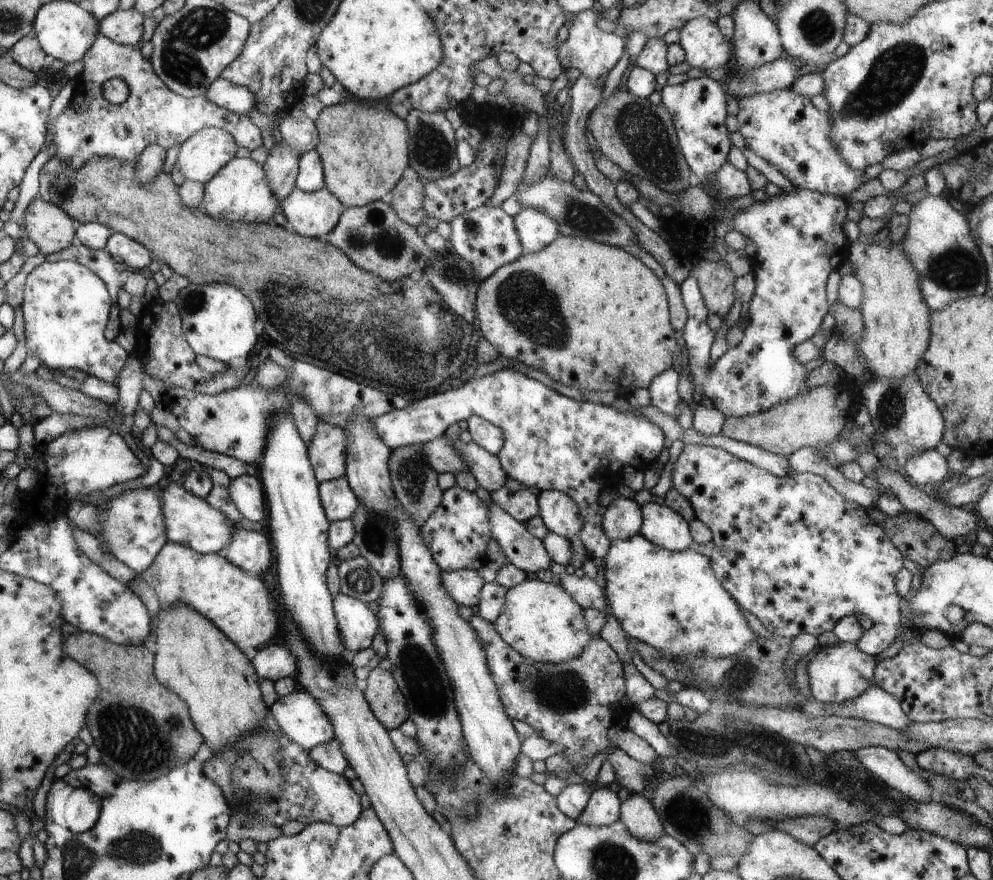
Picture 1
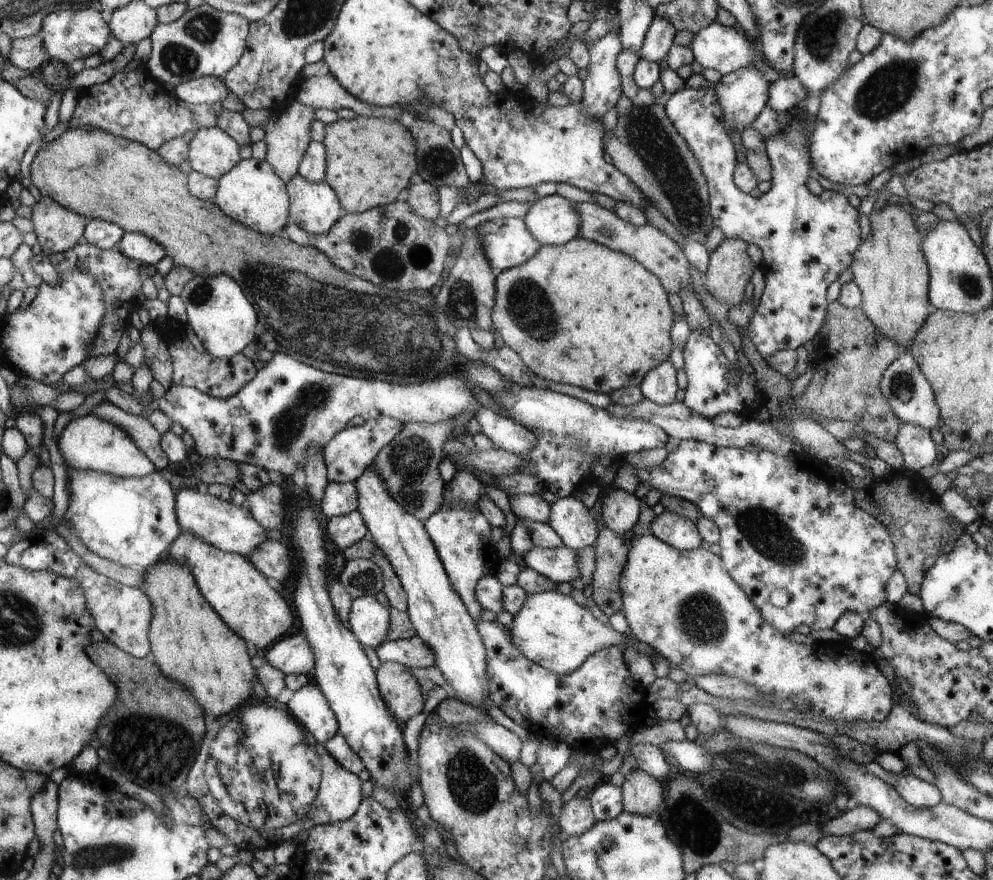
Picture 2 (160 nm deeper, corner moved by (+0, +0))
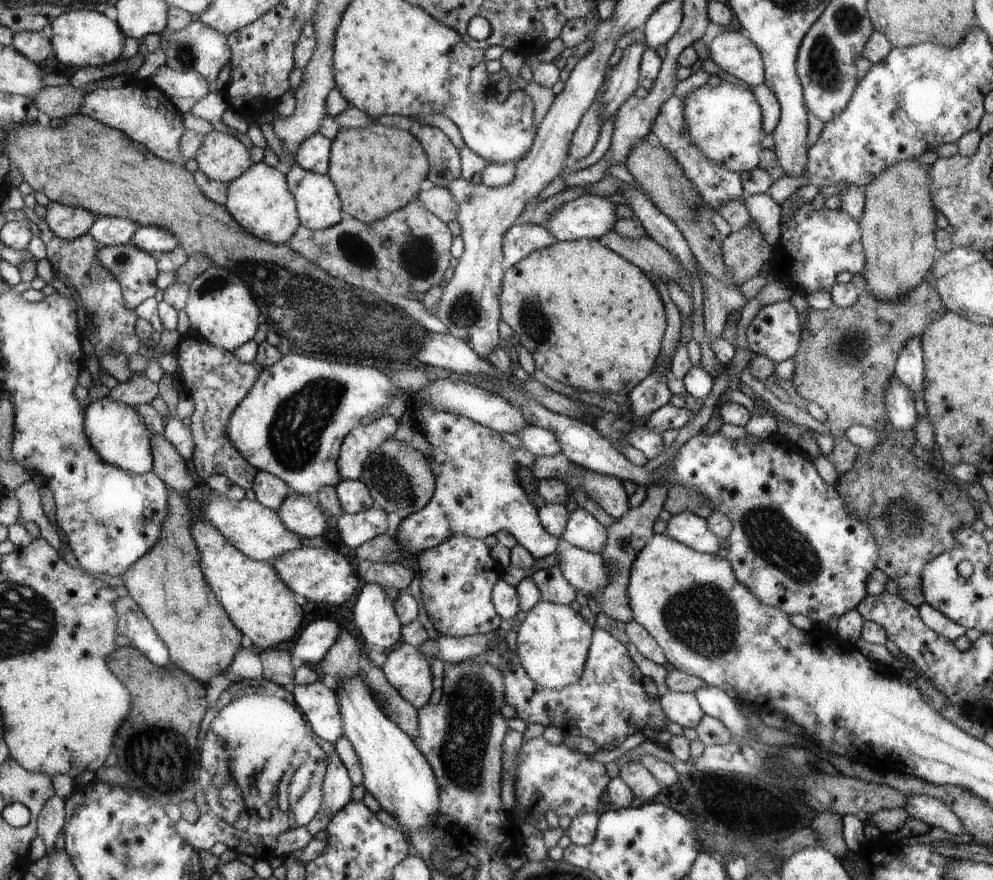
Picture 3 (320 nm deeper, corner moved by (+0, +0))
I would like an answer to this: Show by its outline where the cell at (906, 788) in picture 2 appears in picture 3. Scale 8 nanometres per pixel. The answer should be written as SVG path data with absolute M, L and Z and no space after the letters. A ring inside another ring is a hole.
M911 794L907 796L907 806L904 808L922 822L931 827L937 826L948 832L948 834L959 834L966 832L964 821L941 800L926 795Z

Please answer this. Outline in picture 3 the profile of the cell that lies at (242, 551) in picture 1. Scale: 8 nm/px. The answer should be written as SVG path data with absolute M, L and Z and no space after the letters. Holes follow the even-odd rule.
M303 546L295 551L285 552L275 558L272 564L292 592L296 592L303 600L308 598L310 602L326 602L326 604L340 606L346 600L350 600L362 586L362 582L356 576L354 566L342 554L338 554L338 551L328 547Z

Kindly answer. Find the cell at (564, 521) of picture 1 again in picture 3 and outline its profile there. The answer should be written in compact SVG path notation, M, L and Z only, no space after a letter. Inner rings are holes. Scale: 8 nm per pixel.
M582 507L571 508L566 526L561 538L576 548L601 553L607 546L606 528L590 512L582 510Z

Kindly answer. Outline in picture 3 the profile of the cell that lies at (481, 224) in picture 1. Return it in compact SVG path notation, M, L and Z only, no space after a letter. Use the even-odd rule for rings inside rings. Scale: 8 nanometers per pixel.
M512 225L503 234L503 256L507 266L514 266L535 250L553 245L557 238L542 225Z

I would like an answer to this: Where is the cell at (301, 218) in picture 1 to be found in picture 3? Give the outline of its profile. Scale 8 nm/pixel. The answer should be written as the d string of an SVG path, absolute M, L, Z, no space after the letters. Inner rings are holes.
M294 164L287 179L299 203L300 220L306 228L322 230L338 224L346 216L335 181L328 173L308 172Z

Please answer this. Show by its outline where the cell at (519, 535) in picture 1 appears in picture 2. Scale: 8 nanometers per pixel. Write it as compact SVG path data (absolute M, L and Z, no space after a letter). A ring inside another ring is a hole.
M566 545L553 549L533 546L522 559L528 568L546 575L555 583L574 582L581 575L578 551Z

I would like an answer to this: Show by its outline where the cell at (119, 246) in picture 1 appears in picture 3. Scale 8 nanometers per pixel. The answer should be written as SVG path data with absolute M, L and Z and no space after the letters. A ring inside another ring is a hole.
M156 225L141 226L132 237L131 242L153 257L170 252L180 244L179 238L169 230Z

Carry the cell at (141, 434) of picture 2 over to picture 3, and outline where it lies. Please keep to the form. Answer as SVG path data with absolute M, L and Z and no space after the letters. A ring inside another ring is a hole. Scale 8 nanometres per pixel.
M153 435L151 445L154 453L153 471L176 492L194 490L196 482L190 474L186 459L180 456L174 445L162 435Z

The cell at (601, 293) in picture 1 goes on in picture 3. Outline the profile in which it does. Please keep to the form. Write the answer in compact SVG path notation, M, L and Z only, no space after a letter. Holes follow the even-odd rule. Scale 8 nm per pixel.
M578 239L575 241L556 242L553 245L535 250L526 258L519 260L514 266L507 266L501 284L499 296L501 308L501 319L512 328L513 332L520 336L520 346L524 346L532 354L533 365L548 378L558 380L566 386L572 386L577 391L596 392L596 394L613 396L628 396L629 392L638 387L648 375L655 370L655 364L662 350L662 338L667 330L667 312L664 312L664 300L656 284L650 280L643 269L632 264L627 258L620 256L619 253L600 244L596 239Z

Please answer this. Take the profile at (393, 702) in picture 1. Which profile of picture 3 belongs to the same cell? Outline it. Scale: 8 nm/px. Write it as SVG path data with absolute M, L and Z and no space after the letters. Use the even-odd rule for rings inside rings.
M404 642L387 652L387 660L381 666L389 684L417 710L428 704L434 692L430 668L430 662L420 649Z

